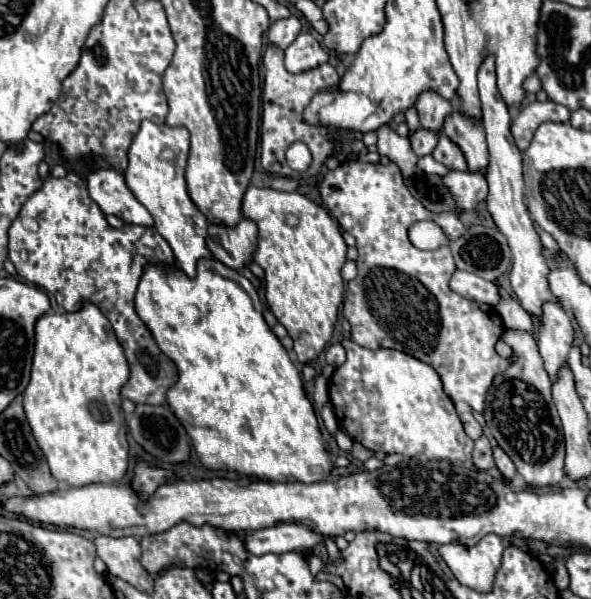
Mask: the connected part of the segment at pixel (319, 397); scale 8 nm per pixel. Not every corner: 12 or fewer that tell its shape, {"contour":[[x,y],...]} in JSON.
{"contour":[[317,376],[312,398],[317,408],[328,402],[328,380]]}

